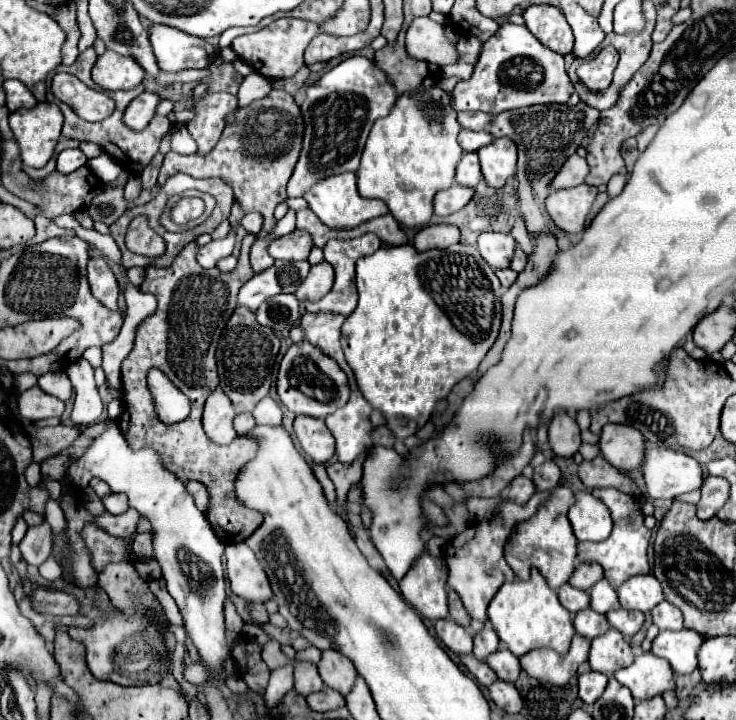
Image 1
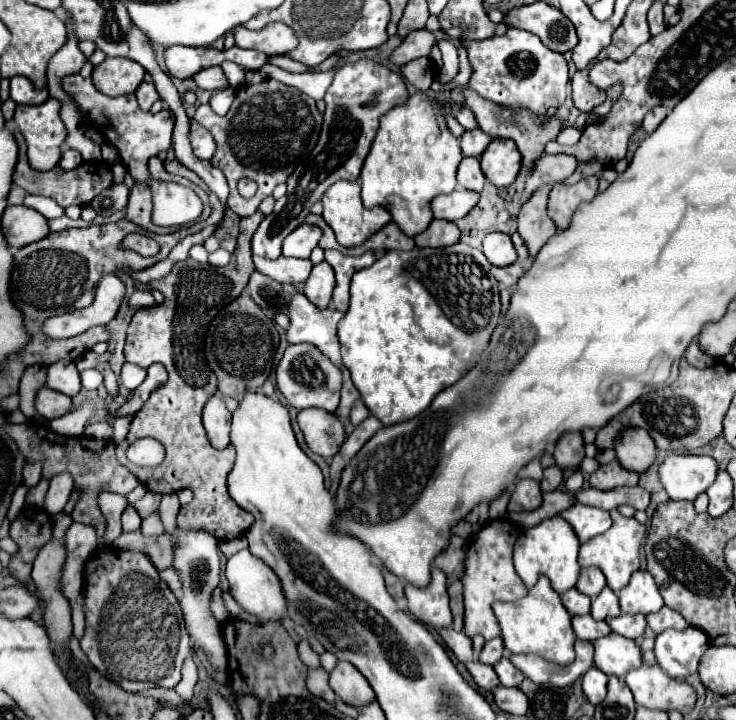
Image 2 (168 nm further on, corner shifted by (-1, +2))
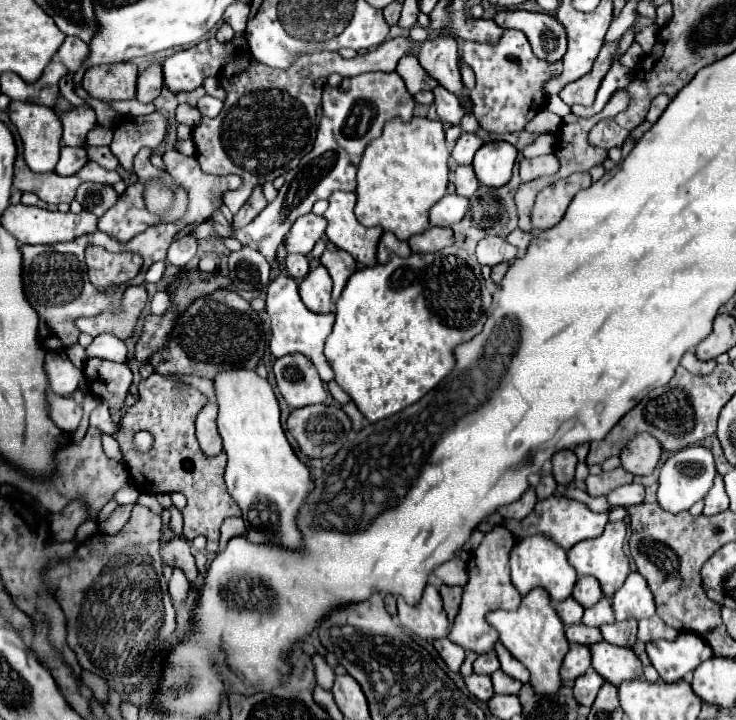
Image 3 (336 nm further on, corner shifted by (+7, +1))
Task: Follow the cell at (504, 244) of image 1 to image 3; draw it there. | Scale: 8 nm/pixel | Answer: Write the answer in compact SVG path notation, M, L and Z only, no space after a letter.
M484 237L476 247L478 263L488 265L488 267L510 261L516 257L516 253L518 253L518 249L500 237Z

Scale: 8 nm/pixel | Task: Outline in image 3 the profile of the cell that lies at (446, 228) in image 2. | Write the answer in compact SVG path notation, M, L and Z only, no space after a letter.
M428 227L424 233L418 233L408 239L408 245L414 253L436 253L454 243L450 227Z

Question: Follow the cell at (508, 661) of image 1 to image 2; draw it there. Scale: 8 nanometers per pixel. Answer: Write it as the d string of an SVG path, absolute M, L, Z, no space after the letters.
M502 658L502 660L494 666L494 670L496 670L502 686L520 686L522 680L524 680L522 672L518 672L518 670L514 668L514 664L510 664L508 658Z

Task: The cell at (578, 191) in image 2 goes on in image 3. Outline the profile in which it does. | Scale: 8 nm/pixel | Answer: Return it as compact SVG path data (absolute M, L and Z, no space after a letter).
M574 173L568 179L556 181L554 185L542 189L536 197L536 205L532 211L532 225L540 231L546 231L562 221L572 197L580 191L590 187L588 173Z

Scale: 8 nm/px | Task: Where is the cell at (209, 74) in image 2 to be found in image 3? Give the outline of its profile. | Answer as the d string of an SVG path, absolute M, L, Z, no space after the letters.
M206 77L206 81L202 83L202 87L206 89L206 93L208 93L208 95L218 97L218 99L222 99L222 101L224 101L226 93L224 93L224 89L222 89L222 85L220 85L218 77Z

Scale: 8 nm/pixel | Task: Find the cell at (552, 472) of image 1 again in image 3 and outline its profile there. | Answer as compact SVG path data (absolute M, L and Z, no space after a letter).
M542 475L540 483L536 485L536 495L538 495L538 499L546 499L546 497L550 497L554 493L554 489L556 489L554 477L552 475Z

